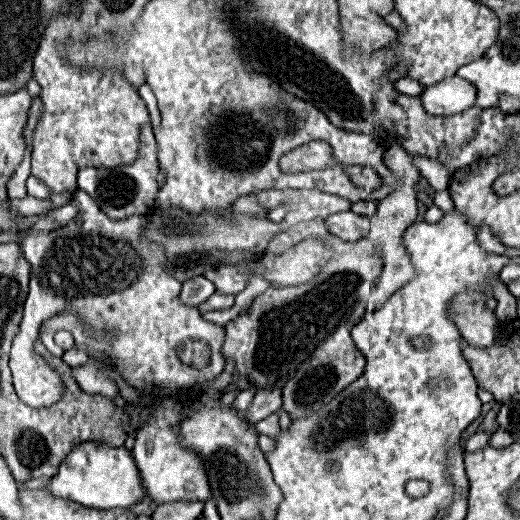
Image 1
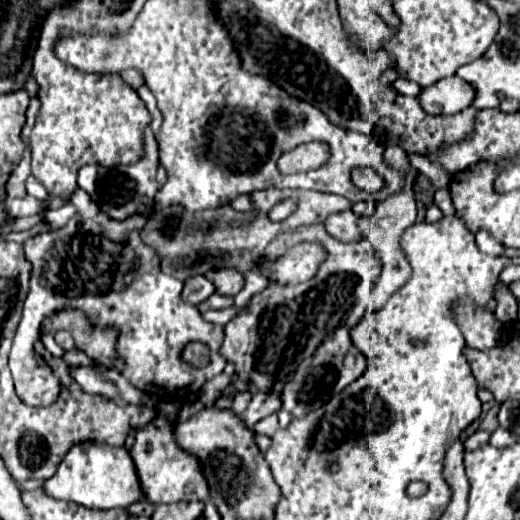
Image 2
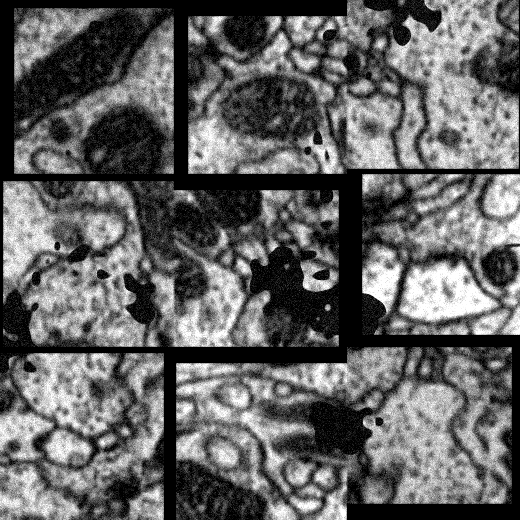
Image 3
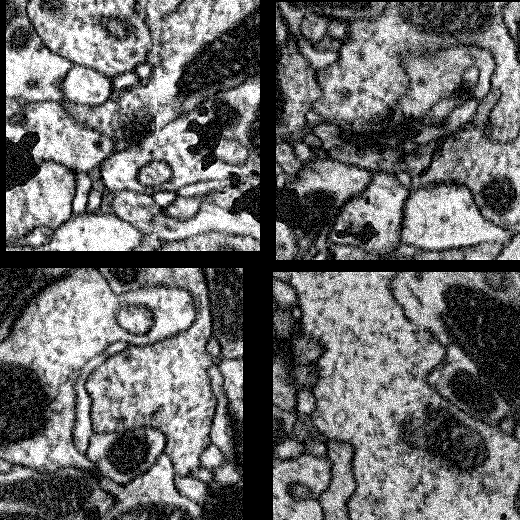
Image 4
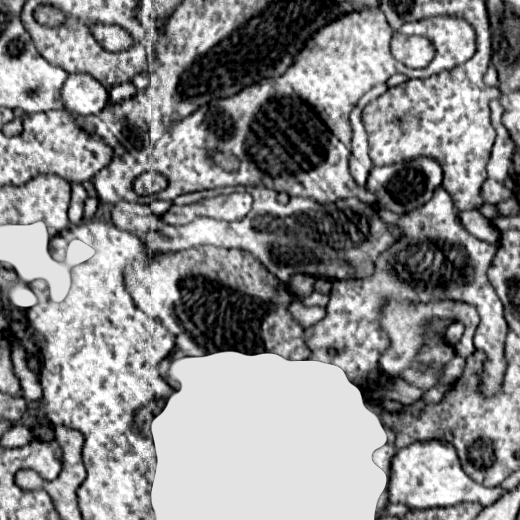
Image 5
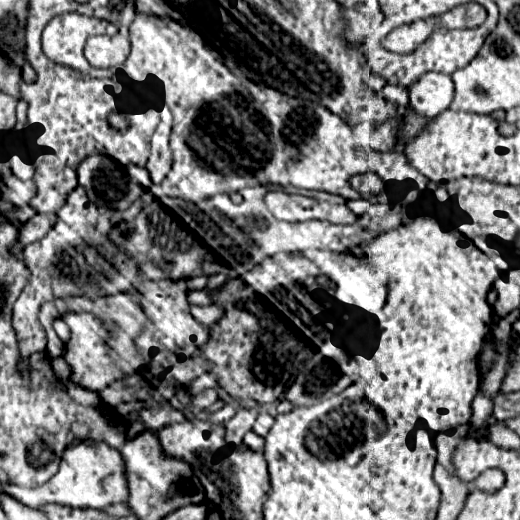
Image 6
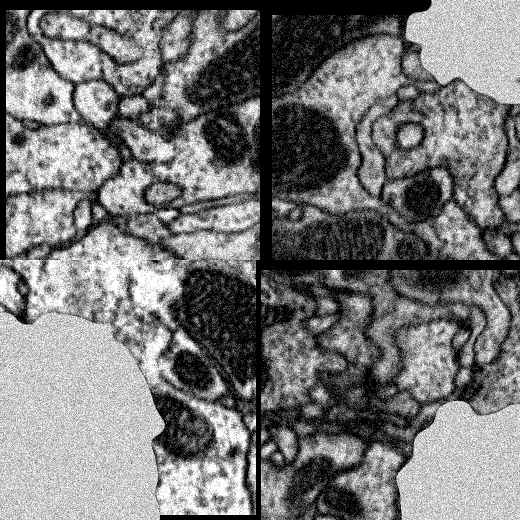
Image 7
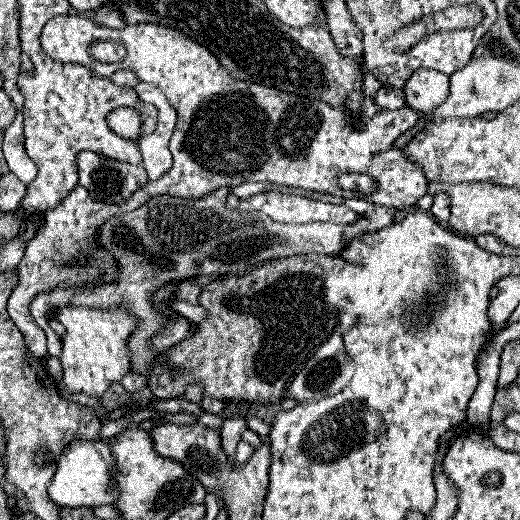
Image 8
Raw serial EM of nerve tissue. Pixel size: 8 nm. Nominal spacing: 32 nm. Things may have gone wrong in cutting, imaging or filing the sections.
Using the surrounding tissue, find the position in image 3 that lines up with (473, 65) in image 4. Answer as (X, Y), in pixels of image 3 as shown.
(297, 165)

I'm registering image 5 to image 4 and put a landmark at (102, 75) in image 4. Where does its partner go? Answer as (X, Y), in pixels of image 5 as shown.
(96, 84)

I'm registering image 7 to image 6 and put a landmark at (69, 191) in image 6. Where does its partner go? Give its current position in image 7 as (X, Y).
(461, 205)

